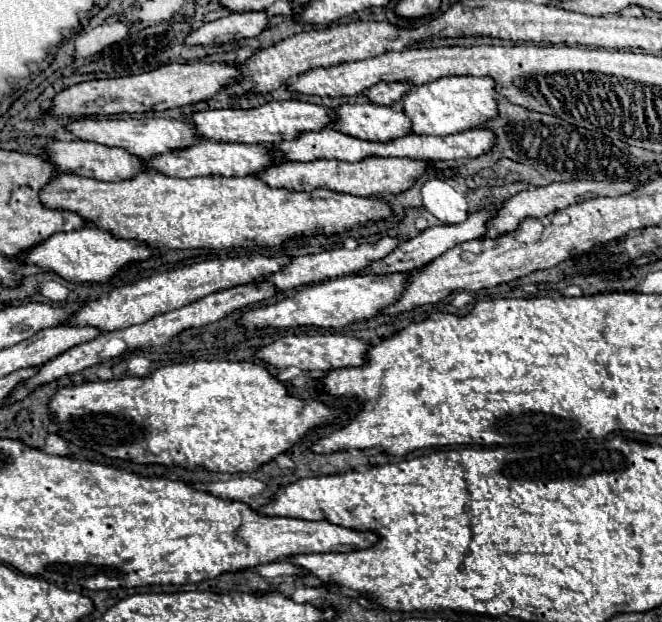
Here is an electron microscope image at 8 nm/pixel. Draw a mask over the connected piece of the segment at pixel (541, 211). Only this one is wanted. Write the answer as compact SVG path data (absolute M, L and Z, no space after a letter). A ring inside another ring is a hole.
M640 177L640 181L632 181L632 183L600 183L600 181L570 181L570 183L552 183L552 185L546 185L546 187L530 187L506 201L500 203L500 209L496 211L496 215L486 223L486 233L484 237L488 239L494 239L494 237L500 237L504 233L512 233L518 223L526 217L532 217L532 219L540 219L540 217L546 217L546 215L552 215L554 211L558 209L564 209L568 205L574 205L574 203L580 203L580 201L586 201L586 199L592 199L592 197L600 197L600 195L608 195L608 197L616 197L616 195L624 195L624 193L630 193L632 189L636 189L640 183L644 183L646 177Z

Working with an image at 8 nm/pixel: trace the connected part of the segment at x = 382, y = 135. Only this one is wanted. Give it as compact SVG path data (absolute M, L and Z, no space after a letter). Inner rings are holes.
M402 100L393 107L374 103L340 105L336 109L336 121L330 127L358 139L382 143L412 133L412 121L403 113Z

